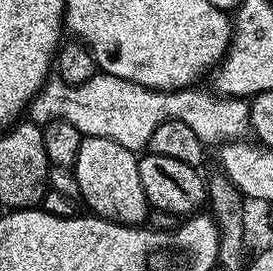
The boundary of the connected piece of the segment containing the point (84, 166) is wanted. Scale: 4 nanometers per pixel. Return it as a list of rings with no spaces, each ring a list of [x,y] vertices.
[[[84,137],[77,163],[73,170],[73,181],[79,184],[79,193],[90,212],[106,221],[116,221],[119,225],[139,227],[144,223],[149,206],[147,196],[141,187],[139,157],[132,150],[121,147],[112,140],[97,140]]]

